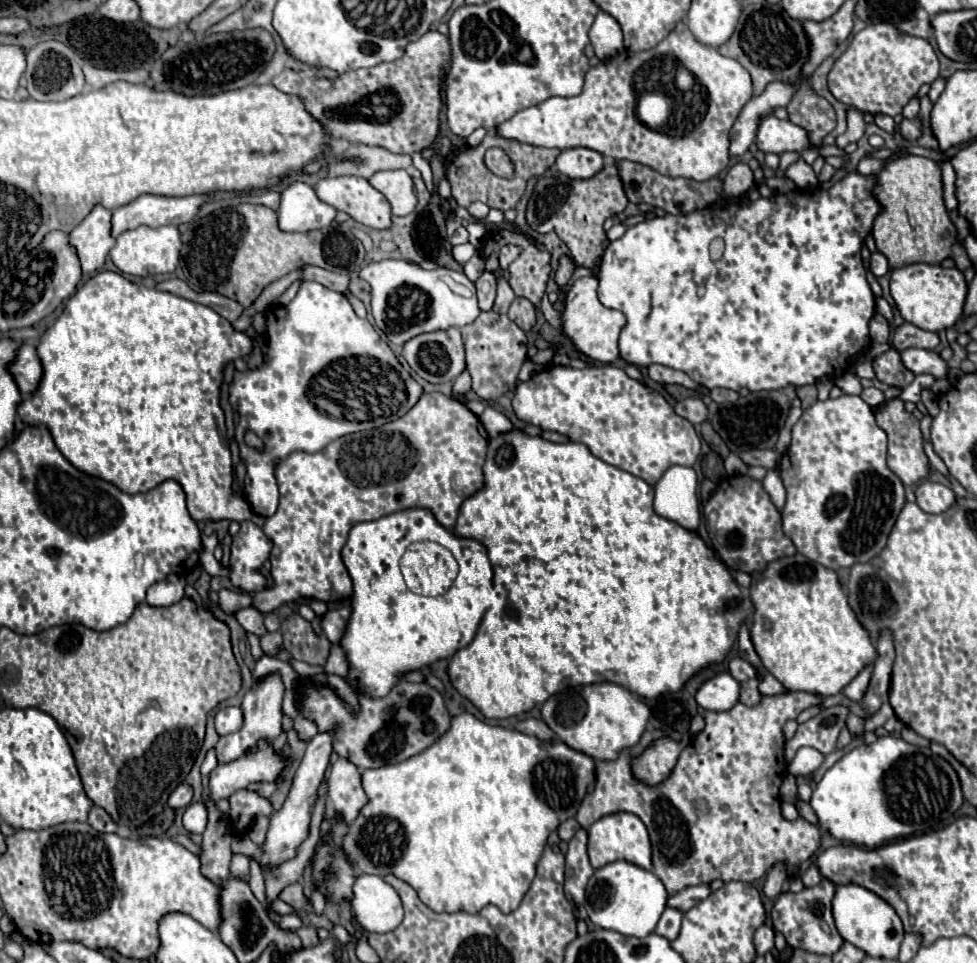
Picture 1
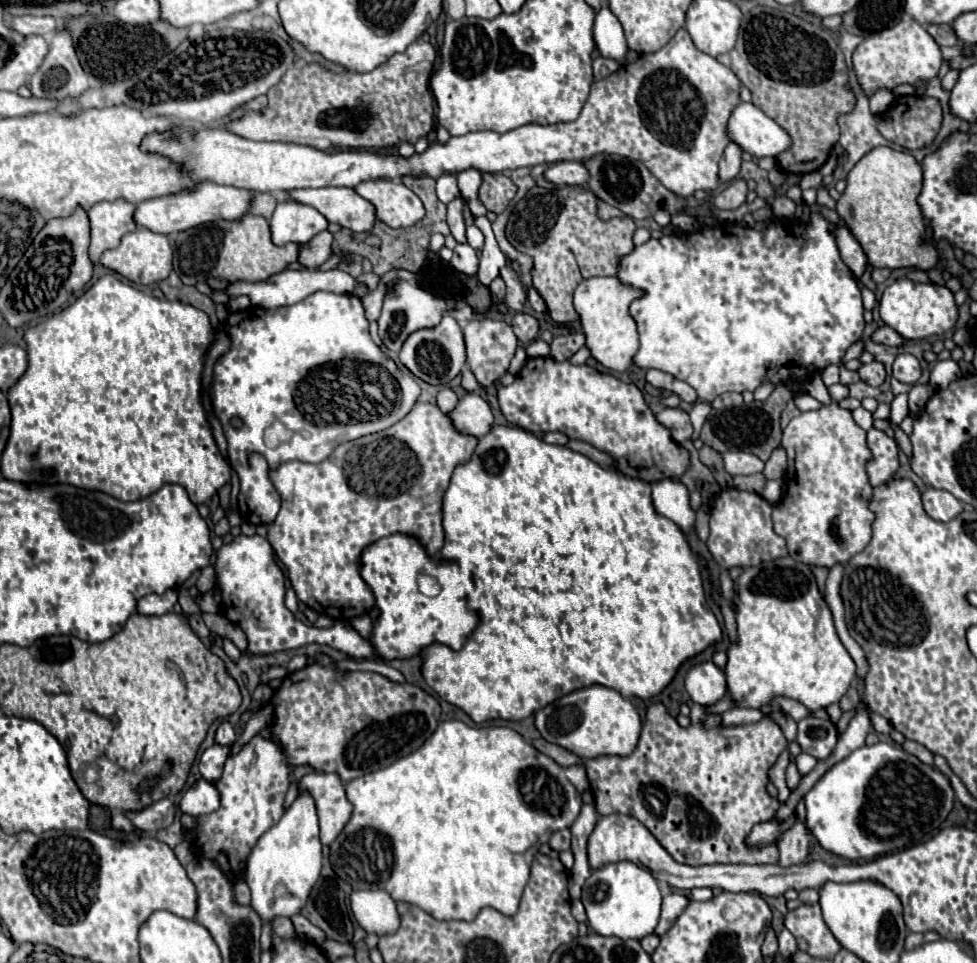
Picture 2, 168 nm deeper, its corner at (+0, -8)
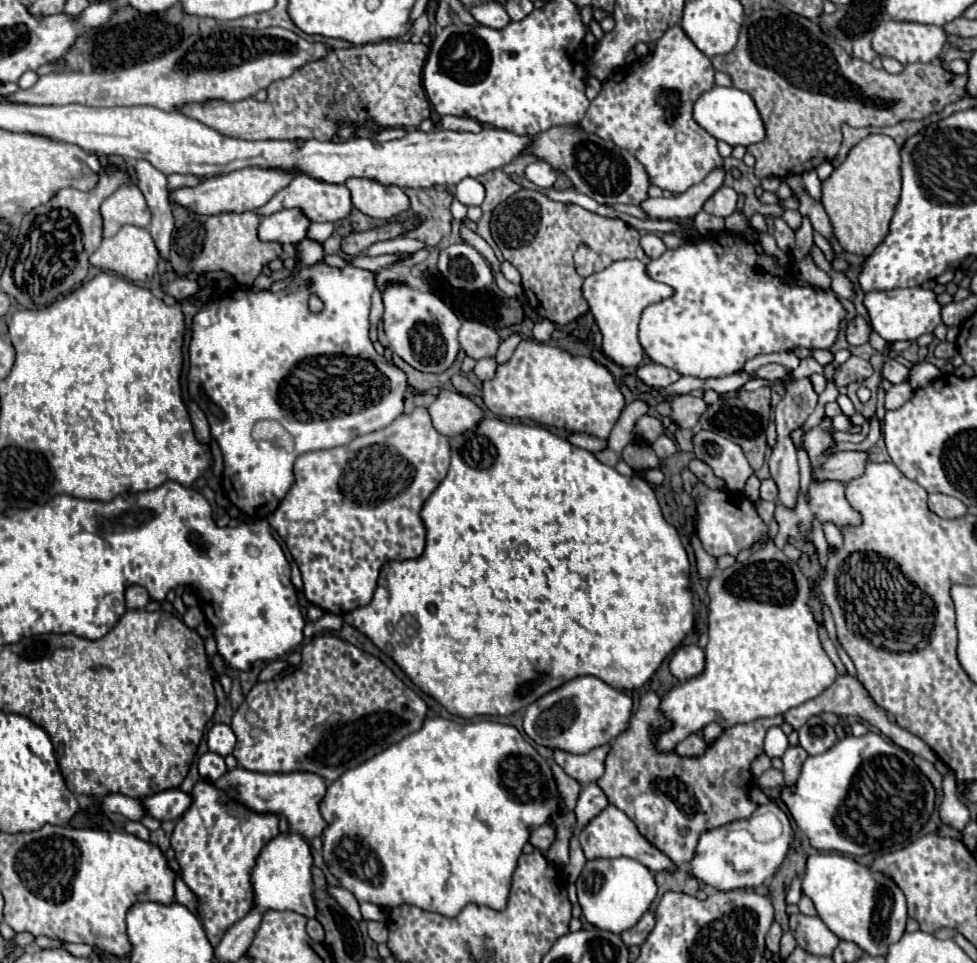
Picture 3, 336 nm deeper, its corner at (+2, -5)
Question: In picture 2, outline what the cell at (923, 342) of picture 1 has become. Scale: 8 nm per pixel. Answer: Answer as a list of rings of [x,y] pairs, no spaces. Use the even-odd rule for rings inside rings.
[[[881,326],[873,334],[873,340],[881,342],[881,344],[887,344],[887,346],[897,346],[897,348],[901,348],[905,344],[905,338],[897,336],[897,332],[893,332],[893,328],[889,328],[889,326]]]

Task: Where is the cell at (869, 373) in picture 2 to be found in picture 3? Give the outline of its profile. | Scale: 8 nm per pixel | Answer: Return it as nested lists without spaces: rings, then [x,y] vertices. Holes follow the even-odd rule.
[[[851,355],[837,371],[835,371],[835,383],[837,387],[845,387],[849,383],[863,383],[867,377],[871,377],[873,369],[869,361]]]

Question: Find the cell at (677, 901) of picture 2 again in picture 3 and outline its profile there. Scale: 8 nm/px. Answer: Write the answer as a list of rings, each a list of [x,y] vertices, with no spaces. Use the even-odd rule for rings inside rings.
[[[647,911],[631,929],[627,929],[627,933],[621,933],[621,939],[623,939],[623,943],[627,945],[627,947],[633,947],[633,945],[641,945],[645,939],[647,939],[647,935],[649,935],[649,931],[653,929],[653,925],[655,925],[655,919],[653,919],[653,913],[651,911]]]

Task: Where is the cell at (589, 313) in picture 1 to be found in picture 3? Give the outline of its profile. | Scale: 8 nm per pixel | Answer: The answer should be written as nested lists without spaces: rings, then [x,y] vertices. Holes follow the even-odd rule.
[[[635,259],[615,261],[607,269],[587,277],[583,283],[583,297],[589,303],[589,309],[603,335],[603,351],[621,367],[637,367],[643,359],[643,347],[637,339],[643,309],[673,295],[675,289],[647,277],[647,265]]]

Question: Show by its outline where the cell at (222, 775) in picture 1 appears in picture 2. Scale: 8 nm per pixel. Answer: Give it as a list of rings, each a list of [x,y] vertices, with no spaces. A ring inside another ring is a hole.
[[[201,778],[185,792],[185,796],[181,800],[181,810],[191,816],[203,816],[203,814],[215,812],[217,804],[221,804],[217,786],[207,782],[205,778]]]

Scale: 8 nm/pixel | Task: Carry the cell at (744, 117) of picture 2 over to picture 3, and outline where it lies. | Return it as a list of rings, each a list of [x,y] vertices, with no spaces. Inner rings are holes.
[[[711,87],[709,91],[701,93],[699,99],[693,105],[693,119],[697,125],[701,125],[709,135],[715,139],[721,139],[729,145],[753,145],[765,139],[765,127],[759,117],[759,111],[751,99],[749,93],[737,89],[737,87]]]

